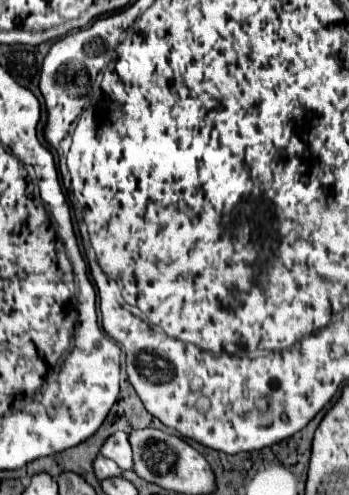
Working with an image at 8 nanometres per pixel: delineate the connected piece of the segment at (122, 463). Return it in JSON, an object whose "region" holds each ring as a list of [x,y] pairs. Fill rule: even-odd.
{"region":[[[115,432],[109,436],[109,440],[103,444],[101,454],[105,458],[111,458],[119,464],[121,470],[131,470],[133,468],[133,454],[131,454],[131,444],[125,432]]]}

